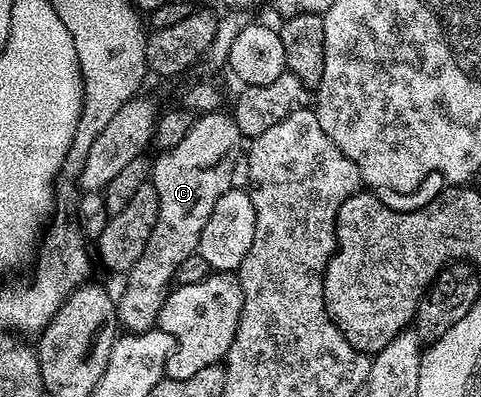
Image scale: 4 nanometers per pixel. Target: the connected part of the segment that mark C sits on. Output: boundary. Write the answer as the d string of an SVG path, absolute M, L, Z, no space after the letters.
M202 113L179 144L156 155L151 181L159 192L159 216L151 240L143 248L143 256L124 275L125 291L115 302L118 323L134 335L144 334L158 325L165 298L174 285L173 277L178 277L187 256L198 253L203 228L215 204L219 204L219 196L234 189L233 173L237 161L243 158L243 135L234 117L221 113Z

